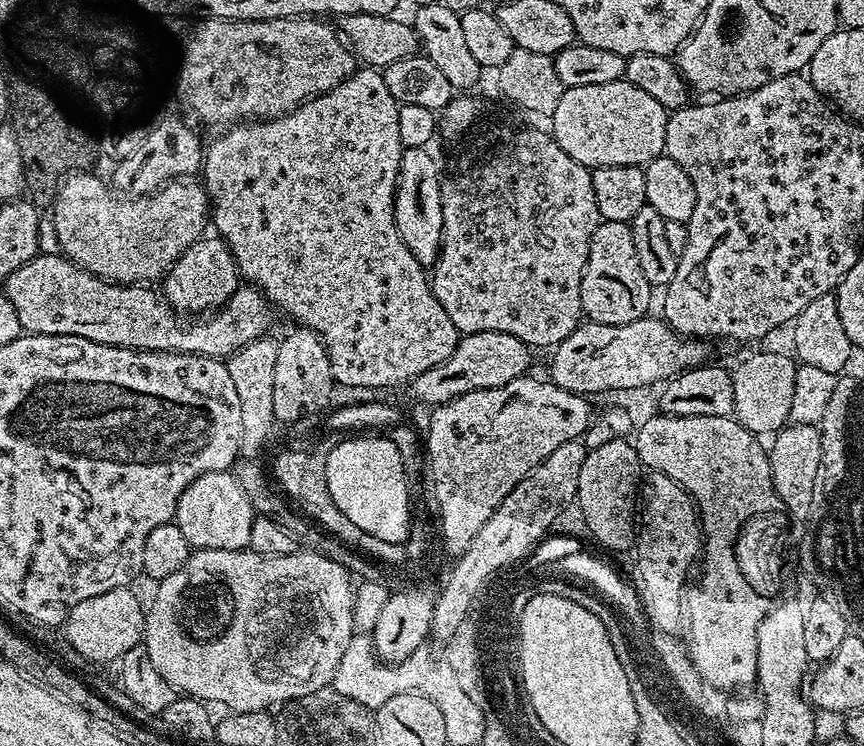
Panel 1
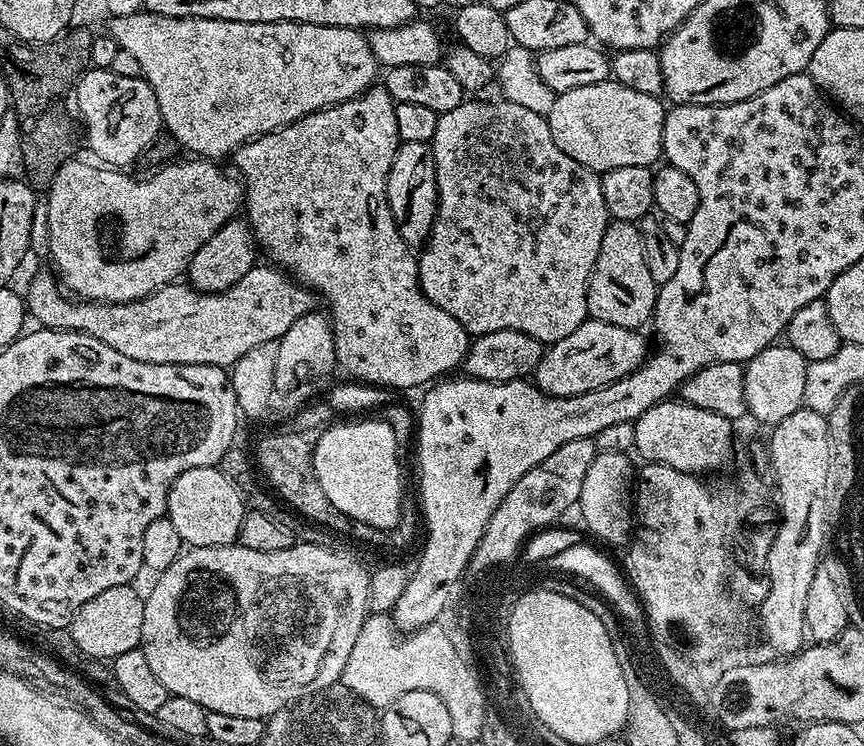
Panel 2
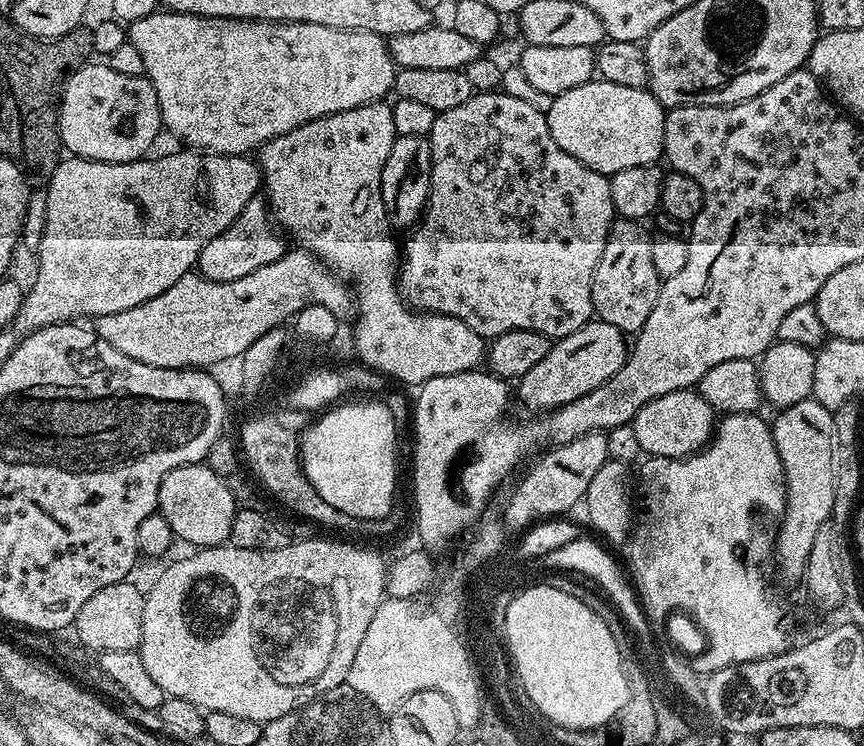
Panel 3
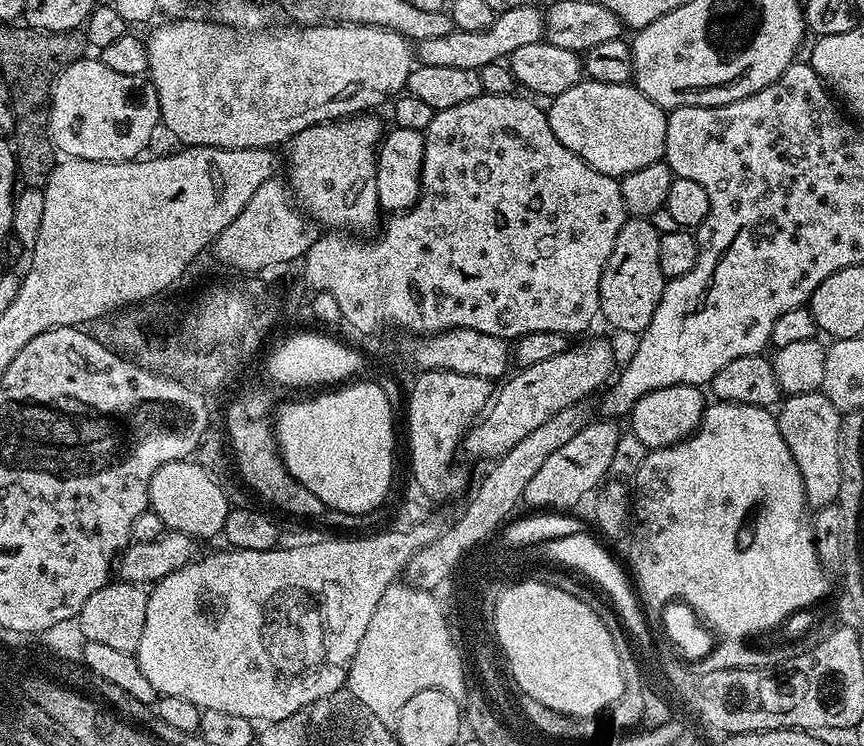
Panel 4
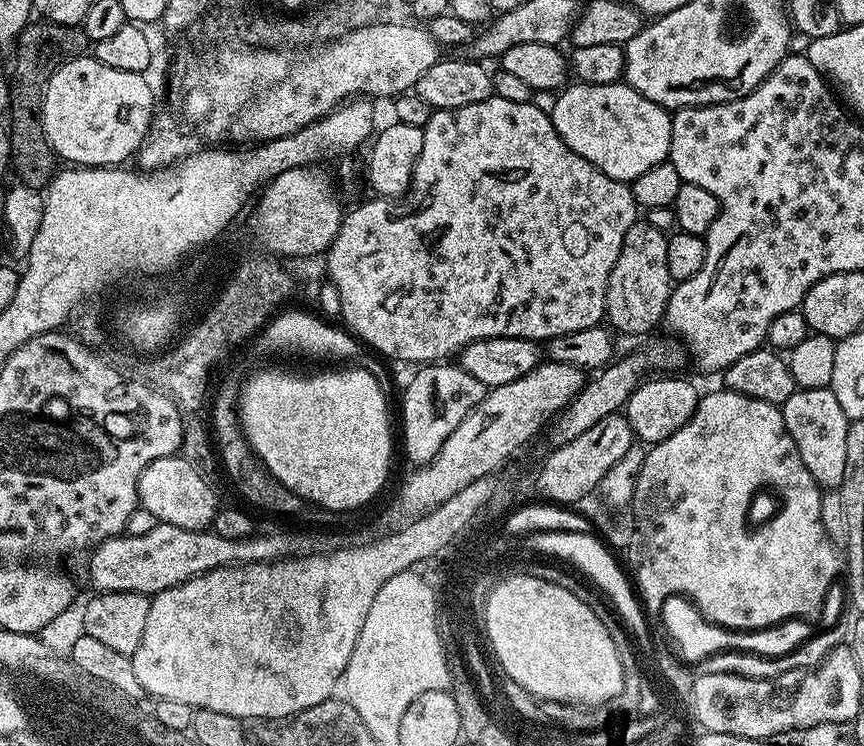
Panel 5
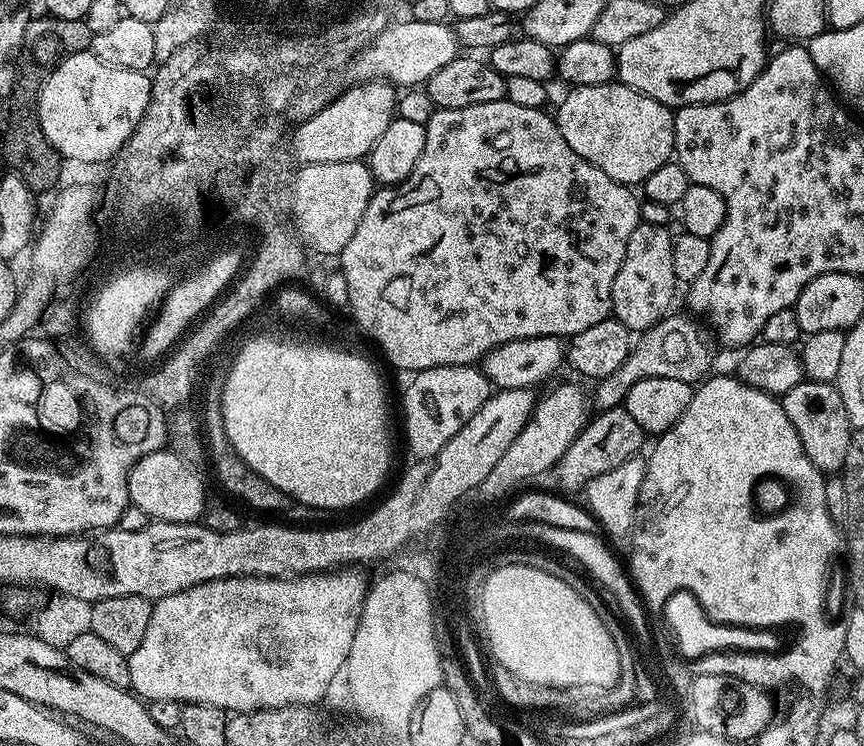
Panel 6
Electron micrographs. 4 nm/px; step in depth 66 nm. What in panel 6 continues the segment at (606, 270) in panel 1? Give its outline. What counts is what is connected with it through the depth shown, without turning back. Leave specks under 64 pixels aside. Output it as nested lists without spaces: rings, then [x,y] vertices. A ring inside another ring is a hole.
[[[641,223],[634,230],[634,234],[630,234],[630,242],[626,242],[626,258],[622,258],[622,266],[618,266],[618,278],[614,278],[614,290],[612,291],[612,316],[623,322],[628,331],[633,334],[645,332],[650,326],[654,326],[669,315],[672,299],[676,296],[676,288],[678,289],[678,281],[674,274],[674,250],[672,249],[673,233],[668,233],[669,229],[662,224],[646,224]]]

